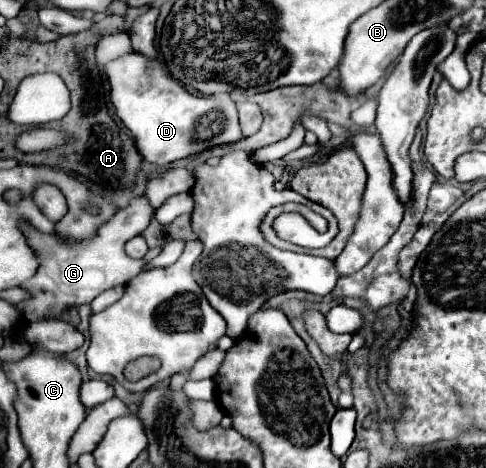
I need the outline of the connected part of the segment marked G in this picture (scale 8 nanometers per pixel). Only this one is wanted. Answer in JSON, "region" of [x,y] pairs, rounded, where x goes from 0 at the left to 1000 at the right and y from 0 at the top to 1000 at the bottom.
{"region":[[[276,419],[267,436],[235,457],[226,474],[206,483],[206,496],[193,513],[177,517],[123,517],[111,504],[95,504],[78,496],[58,474],[41,479],[41,491],[49,496],[58,521],[70,530],[70,538],[82,551],[82,573],[70,594],[45,607],[66,632],[41,650],[33,650],[49,671],[123,671],[132,658],[185,650],[202,628],[210,628],[222,615],[235,615],[243,607],[267,603],[292,573],[292,556],[272,556],[255,543],[255,521],[292,500],[292,491],[309,479],[321,449],[309,436],[305,419]]]}

